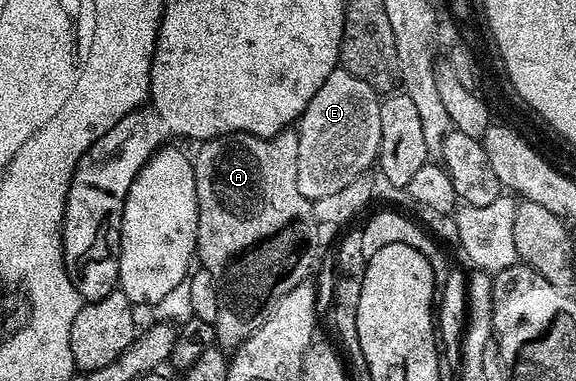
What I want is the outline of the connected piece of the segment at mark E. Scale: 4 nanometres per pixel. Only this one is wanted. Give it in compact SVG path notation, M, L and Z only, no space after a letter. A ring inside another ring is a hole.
M336 68L328 79L324 79L320 91L312 95L308 107L297 122L298 130L298 166L296 167L296 187L300 187L300 195L311 202L323 195L333 195L336 191L348 187L358 177L367 176L377 162L380 151L380 107L382 102L378 90L368 87L364 79L356 79L344 68Z

